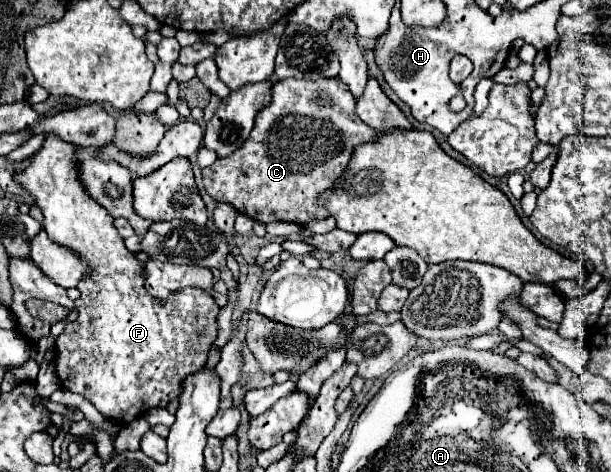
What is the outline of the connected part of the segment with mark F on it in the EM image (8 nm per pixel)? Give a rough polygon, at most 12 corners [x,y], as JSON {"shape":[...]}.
{"shape":[[48,133],[16,181],[88,261],[60,385],[130,423],[206,363],[220,307],[160,301]]}

